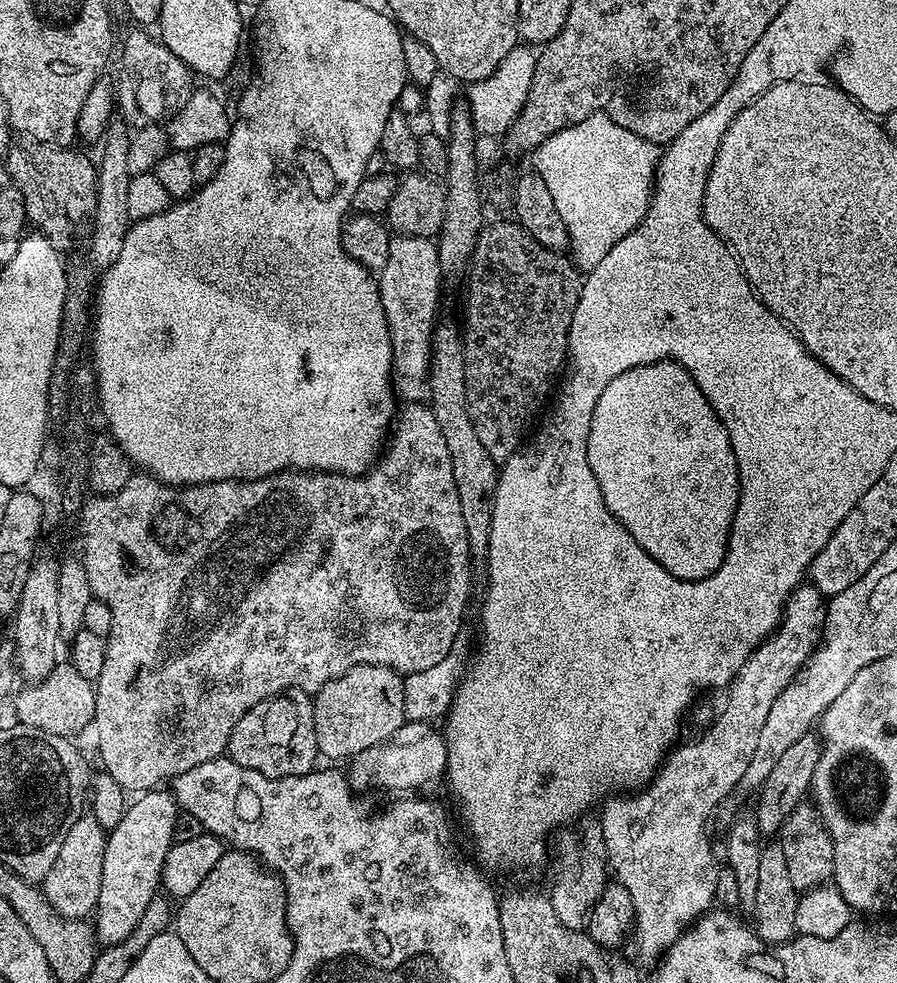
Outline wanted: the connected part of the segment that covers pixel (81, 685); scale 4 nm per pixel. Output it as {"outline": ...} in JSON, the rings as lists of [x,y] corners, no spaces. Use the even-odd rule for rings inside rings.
{"outline":[[[71,662],[57,663],[56,669],[45,680],[24,686],[15,693],[16,720],[28,728],[41,728],[46,734],[73,738],[94,718],[96,690],[93,681],[82,678]]]}

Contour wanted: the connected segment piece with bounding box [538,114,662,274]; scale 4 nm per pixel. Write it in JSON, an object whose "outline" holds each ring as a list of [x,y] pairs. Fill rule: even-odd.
{"outline":[[[597,114],[586,118],[586,121],[588,124],[584,123],[584,121],[576,124],[576,132],[569,132],[567,128],[562,129],[564,136],[572,136],[572,140],[554,140],[551,137],[538,150],[538,157],[540,156],[538,171],[541,178],[546,182],[546,186],[552,184],[550,194],[554,194],[554,206],[558,206],[558,214],[568,231],[571,255],[574,257],[576,267],[584,274],[591,272],[594,266],[598,266],[598,262],[602,262],[602,258],[606,258],[608,251],[618,242],[622,242],[622,238],[626,238],[626,234],[630,234],[630,230],[634,230],[634,226],[638,226],[638,222],[642,222],[642,218],[648,209],[648,202],[652,199],[652,189],[656,179],[656,165],[659,164],[662,153],[657,145],[651,144],[646,138],[638,138],[638,134],[618,126],[607,114]],[[580,140],[584,140],[584,184],[576,184],[576,180],[572,180],[572,176],[580,176],[580,172],[564,172],[564,168],[572,168],[572,164],[568,164],[568,160],[572,160],[572,152],[576,152],[576,148],[580,148]]]}

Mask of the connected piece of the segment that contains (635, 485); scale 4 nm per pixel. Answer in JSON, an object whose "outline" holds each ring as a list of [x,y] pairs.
{"outline":[[[659,360],[618,374],[602,390],[602,398],[594,406],[588,461],[610,514],[634,534],[634,542],[671,576],[701,580],[722,566],[740,497],[740,471],[726,426],[684,367],[674,360]]]}

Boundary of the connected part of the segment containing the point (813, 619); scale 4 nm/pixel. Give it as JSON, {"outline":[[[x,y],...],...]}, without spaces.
{"outline":[[[801,586],[788,597],[780,625],[756,647],[756,652],[750,654],[736,675],[740,682],[740,696],[744,696],[744,708],[736,704],[736,712],[740,713],[740,720],[748,716],[748,720],[744,720],[748,728],[740,728],[740,724],[724,724],[724,728],[720,728],[720,752],[716,752],[712,744],[700,744],[700,748],[688,748],[688,752],[677,752],[673,748],[664,757],[660,771],[643,788],[635,794],[616,794],[603,801],[604,817],[599,817],[598,823],[604,835],[608,867],[615,881],[624,886],[633,899],[636,948],[651,962],[659,961],[668,947],[684,935],[698,917],[713,907],[721,865],[716,864],[712,844],[704,833],[704,823],[716,806],[739,787],[742,774],[746,774],[746,766],[750,766],[748,752],[754,754],[752,740],[758,740],[758,734],[766,722],[766,714],[770,714],[770,706],[774,706],[778,694],[782,694],[782,690],[790,687],[800,675],[804,663],[812,657],[812,652],[820,643],[824,634],[825,611],[826,598],[811,586]]]}

